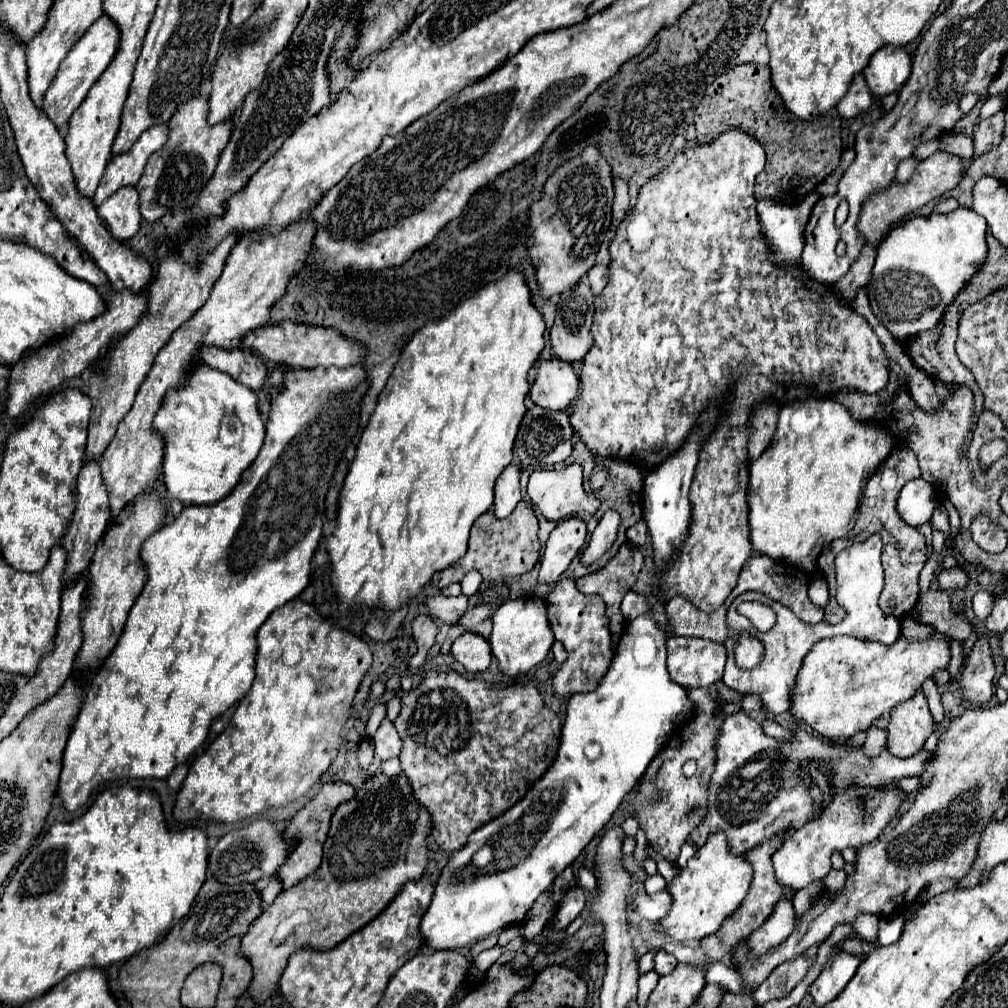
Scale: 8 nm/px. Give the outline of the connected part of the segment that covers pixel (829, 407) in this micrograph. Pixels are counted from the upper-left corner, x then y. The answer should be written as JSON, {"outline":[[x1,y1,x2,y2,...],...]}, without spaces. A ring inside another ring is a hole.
{"outline":[[827,398,813,400,821,414,817,428,801,436,791,428,791,412,793,406,783,406,779,412,777,432,769,444,769,448,749,466,749,526,751,526,751,544,757,554,769,556,773,560,785,560,807,574,815,572,817,558,825,544,835,538,847,536,857,520,857,506,863,494,863,483,869,476,877,472,881,462,893,452,895,438,887,428,875,428,873,422,859,422,851,418,849,410]]}

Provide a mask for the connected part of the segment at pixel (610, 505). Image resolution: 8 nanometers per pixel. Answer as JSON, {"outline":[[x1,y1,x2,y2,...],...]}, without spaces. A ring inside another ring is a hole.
{"outline":[[607,458,607,470,609,477,606,485,601,488,601,492,594,492,600,498,605,498,605,502,597,514,589,516,589,530,595,530,597,522,607,510,615,510,621,516,617,534,617,546,621,546,627,540,627,528,643,518,643,474,631,462,621,462,617,458]]}

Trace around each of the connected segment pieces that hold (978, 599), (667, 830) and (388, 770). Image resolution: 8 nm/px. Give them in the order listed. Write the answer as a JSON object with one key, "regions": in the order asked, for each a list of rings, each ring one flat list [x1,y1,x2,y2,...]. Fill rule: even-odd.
{"regions":[[[979,590,979,592,973,596,973,612,975,612,977,622,983,622,983,620,989,616,991,608,993,608,993,592]],[[719,680,709,688,693,688,689,698,695,704,695,716,687,722,687,726,683,726,677,734,673,734,669,744,653,758,633,802,633,816,639,820,641,828,645,830,647,842,653,846,657,854,661,854,669,862,677,860,679,850,689,838,691,830,697,828,705,816,707,786,709,786,709,778,715,766,715,754,713,754,715,740,725,716,741,710,743,696,727,688],[687,760,695,760,697,764,697,772,689,778,681,770],[655,790,657,790,657,802,655,802]],[[393,758,393,760,387,760,381,764,381,772,387,776,387,778,395,778,401,774,401,766,399,766,399,758]]]}

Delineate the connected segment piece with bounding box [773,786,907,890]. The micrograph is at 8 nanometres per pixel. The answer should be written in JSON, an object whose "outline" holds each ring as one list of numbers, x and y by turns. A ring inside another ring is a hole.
{"outline":[[887,786,877,788,875,798,871,802,849,796,849,792,837,794,837,798,829,802,821,818,815,818,801,826,801,830,795,830,785,836,785,844,773,854,777,882,793,890,801,890,803,886,809,886,811,882,825,878,831,870,831,854,835,850,845,850,849,846,859,848,867,842,873,842,883,832,883,828,905,798,907,794,903,794,901,790,891,790],[867,808,871,808,871,814,867,814]]}

